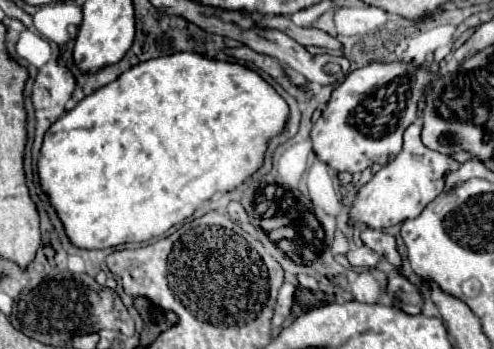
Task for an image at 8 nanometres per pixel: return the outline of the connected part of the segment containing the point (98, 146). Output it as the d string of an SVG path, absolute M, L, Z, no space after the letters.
M175 53L175 55L151 59L151 61L145 61L145 63L139 63L135 67L127 69L113 83L87 95L83 101L79 101L71 111L67 111L63 117L59 117L59 121L55 121L51 125L51 129L45 133L41 155L37 161L39 185L47 193L51 207L55 209L59 221L63 223L65 235L69 237L71 245L75 245L79 249L109 249L109 247L117 247L123 243L143 243L143 241L163 235L173 225L191 217L201 201L207 201L215 193L221 193L221 191L233 191L245 179L249 179L263 163L263 153L265 153L267 141L273 135L283 131L287 115L289 115L289 107L275 93L275 89L267 81L263 81L255 71L251 71L239 63L205 59L203 55L197 55L197 53Z

